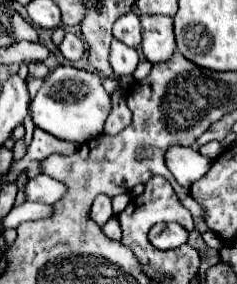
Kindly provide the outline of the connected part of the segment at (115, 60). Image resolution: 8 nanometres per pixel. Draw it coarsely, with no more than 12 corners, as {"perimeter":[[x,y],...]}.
{"perimeter":[[113,39],[109,63],[117,77],[133,75],[139,55]]}

